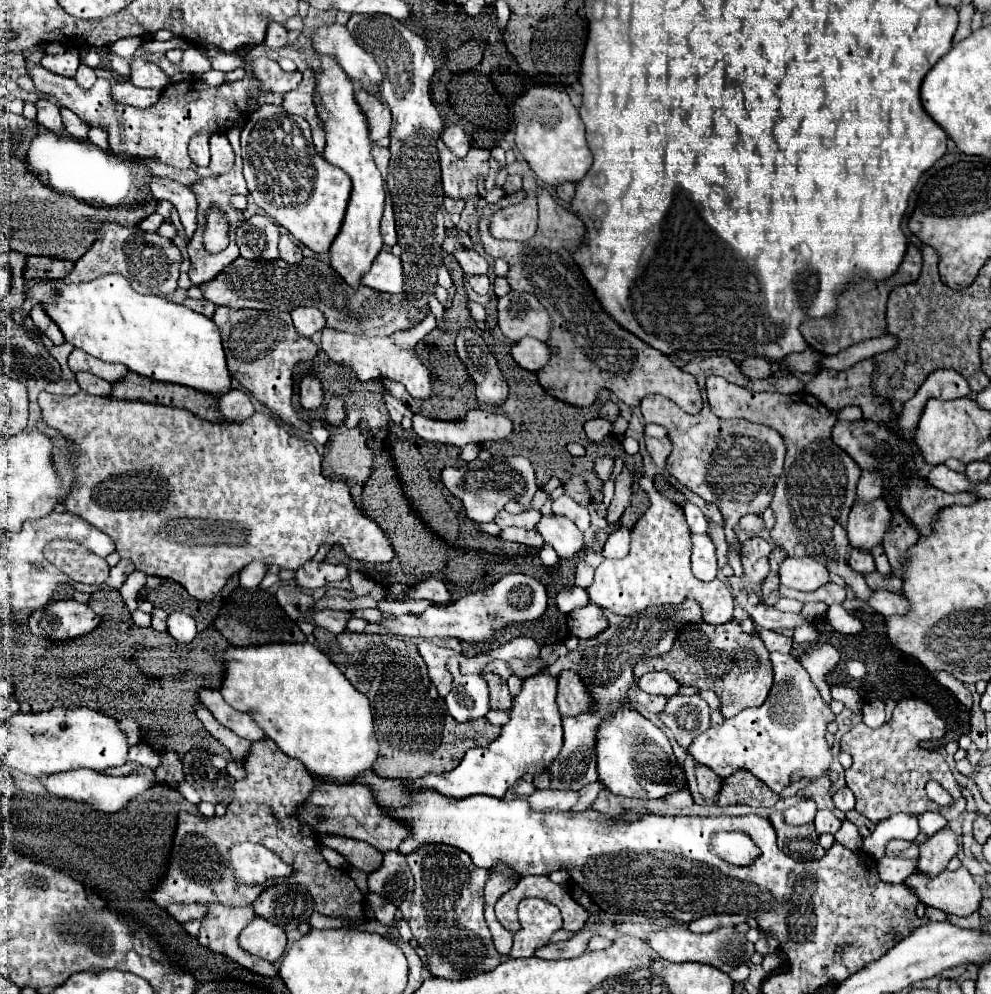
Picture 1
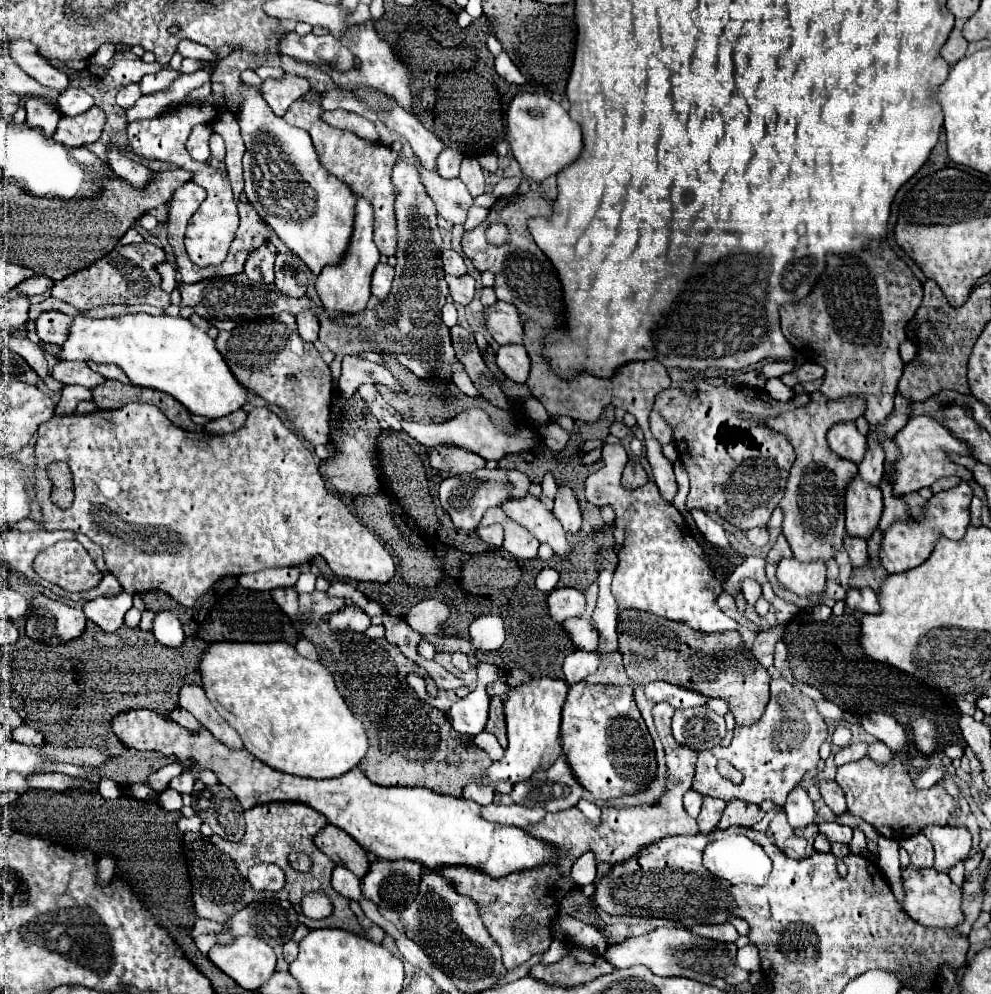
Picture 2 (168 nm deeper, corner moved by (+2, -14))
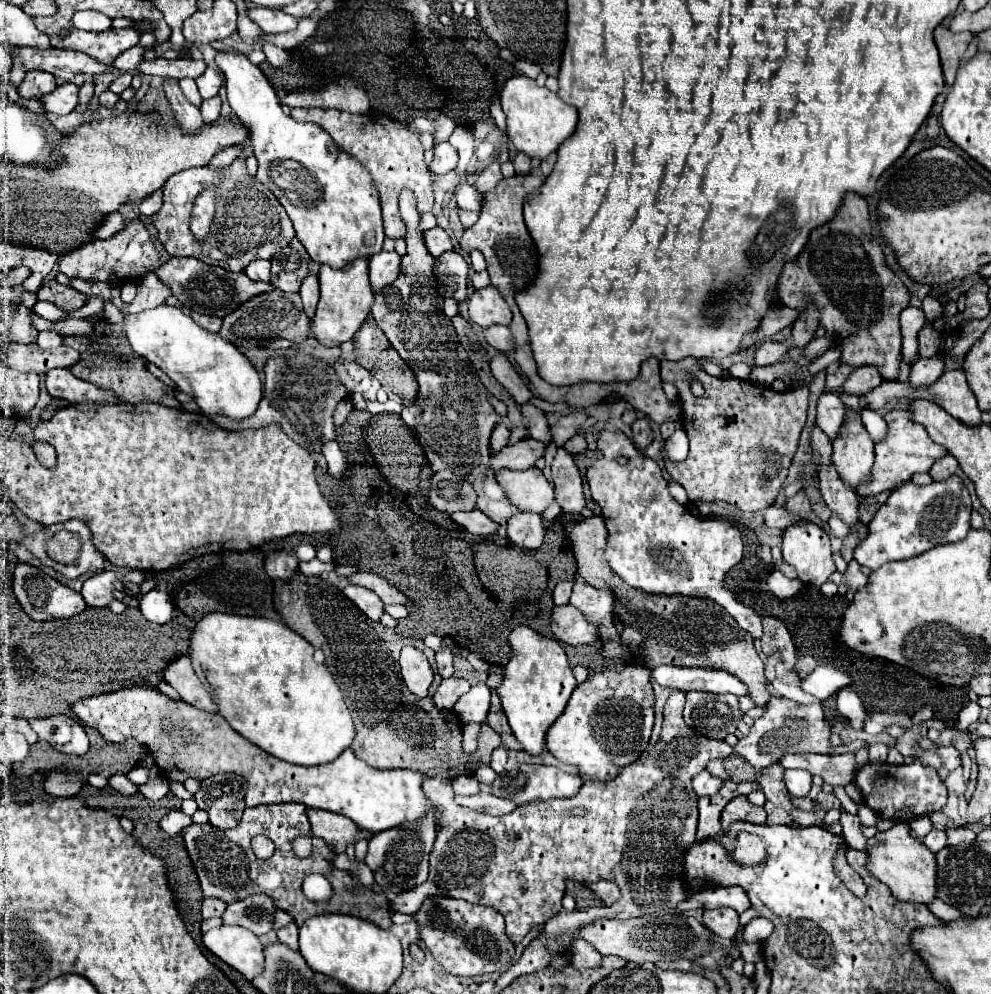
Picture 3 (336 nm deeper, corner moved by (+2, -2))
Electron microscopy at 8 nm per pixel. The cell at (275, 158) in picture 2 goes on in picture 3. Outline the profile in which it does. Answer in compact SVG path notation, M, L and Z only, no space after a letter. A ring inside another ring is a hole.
M218 53L216 63L226 77L228 103L250 133L250 145L254 149L254 157L258 159L256 181L270 189L282 203L290 221L294 223L296 237L306 247L310 259L342 269L358 257L370 257L378 253L384 243L380 201L376 195L376 187L372 187L372 179L364 171L364 167L356 163L356 159L352 159L348 153L340 151L340 147L336 147L332 137L320 125L298 123L290 115L286 115L280 107L274 87L268 83L258 65L250 63L246 55Z

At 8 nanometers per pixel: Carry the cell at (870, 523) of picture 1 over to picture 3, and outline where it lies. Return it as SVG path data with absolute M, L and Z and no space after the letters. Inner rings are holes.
M858 415L844 423L844 435L834 439L832 463L840 479L852 489L858 491L860 485L872 479L874 465L874 443L868 439L868 433L862 427Z

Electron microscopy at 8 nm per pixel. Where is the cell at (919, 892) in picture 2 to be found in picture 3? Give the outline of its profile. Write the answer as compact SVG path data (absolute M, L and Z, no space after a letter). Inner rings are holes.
M896 823L892 829L878 833L868 841L870 865L868 871L876 875L898 901L928 905L936 899L936 855L928 851L922 841L910 835L908 823Z

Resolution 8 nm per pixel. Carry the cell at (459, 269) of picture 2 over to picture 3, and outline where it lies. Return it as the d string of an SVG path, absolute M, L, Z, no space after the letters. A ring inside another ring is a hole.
M434 227L434 229L428 229L424 233L424 241L426 241L426 247L428 251L434 255L434 257L440 257L442 253L446 251L452 251L452 241L450 241L450 235L440 229L440 227Z

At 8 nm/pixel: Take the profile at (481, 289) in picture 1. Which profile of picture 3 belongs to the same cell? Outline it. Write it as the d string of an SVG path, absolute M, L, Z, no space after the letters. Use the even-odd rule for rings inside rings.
M450 251L438 257L438 263L434 267L436 281L438 281L438 293L442 297L452 297L456 301L466 299L466 279L468 279L468 263L462 253Z

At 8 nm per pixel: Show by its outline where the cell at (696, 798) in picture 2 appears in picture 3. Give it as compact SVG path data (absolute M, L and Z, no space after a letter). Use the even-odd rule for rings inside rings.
M706 771L698 773L698 775L692 779L692 787L694 787L694 791L696 791L696 795L698 795L698 797L714 795L722 785L724 785L724 781L718 781L716 777L708 775Z

